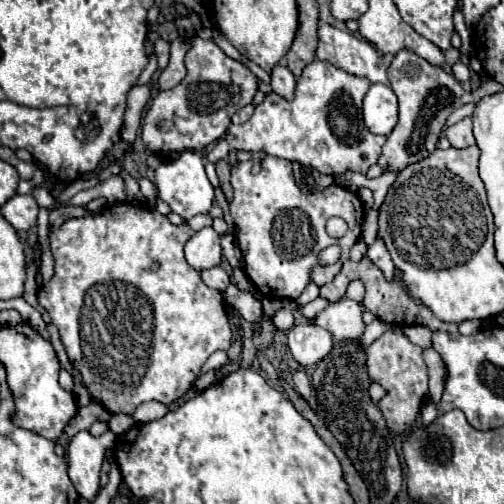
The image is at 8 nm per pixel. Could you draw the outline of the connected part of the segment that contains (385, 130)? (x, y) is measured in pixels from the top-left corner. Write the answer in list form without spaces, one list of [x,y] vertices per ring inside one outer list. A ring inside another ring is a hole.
[[[372,84],[364,96],[362,120],[372,134],[388,136],[398,122],[396,94],[386,84]]]

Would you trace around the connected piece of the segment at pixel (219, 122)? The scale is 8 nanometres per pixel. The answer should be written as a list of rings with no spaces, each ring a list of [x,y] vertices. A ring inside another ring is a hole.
[[[192,38],[192,46],[184,56],[186,78],[172,90],[158,92],[142,118],[142,142],[148,152],[184,152],[184,150],[202,150],[210,142],[224,136],[230,126],[230,116],[252,102],[254,92],[258,90],[258,78],[238,60],[228,58],[214,40]],[[170,118],[174,128],[160,132],[156,122]]]

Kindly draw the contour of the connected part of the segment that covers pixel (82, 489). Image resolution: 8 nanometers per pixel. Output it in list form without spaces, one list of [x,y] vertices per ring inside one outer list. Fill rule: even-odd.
[[[106,430],[100,436],[92,436],[90,432],[78,432],[68,444],[68,474],[76,488],[76,492],[94,500],[100,490],[100,466],[108,448],[114,446],[116,436]]]

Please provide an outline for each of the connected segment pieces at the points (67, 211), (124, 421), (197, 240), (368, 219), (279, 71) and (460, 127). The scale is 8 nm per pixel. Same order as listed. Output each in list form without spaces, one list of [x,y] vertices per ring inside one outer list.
[[[60,206],[60,208],[50,212],[50,228],[58,228],[68,218],[78,218],[78,216],[84,216],[87,213],[89,211],[86,208],[82,208],[82,206]]]
[[[116,414],[116,416],[110,416],[110,420],[108,420],[108,428],[110,428],[116,436],[124,434],[124,430],[130,430],[134,424],[136,424],[134,418],[128,416],[128,414]]]
[[[206,226],[186,242],[184,254],[188,264],[194,270],[206,270],[212,266],[218,266],[222,260],[222,246],[220,246],[220,236],[212,226]]]
[[[368,210],[364,216],[364,224],[362,224],[362,240],[370,246],[376,240],[376,230],[378,230],[378,212],[376,210]]]
[[[276,64],[270,72],[270,84],[272,84],[272,90],[276,94],[280,94],[282,98],[292,98],[294,94],[294,86],[296,86],[296,78],[294,74],[284,66],[284,64]]]
[[[464,118],[464,120],[460,120],[460,122],[452,124],[452,126],[446,126],[446,128],[442,130],[442,134],[444,134],[444,136],[450,140],[450,144],[456,146],[456,148],[468,148],[468,146],[476,144],[476,142],[474,142],[474,134],[472,134],[472,120],[470,120],[470,118]]]

